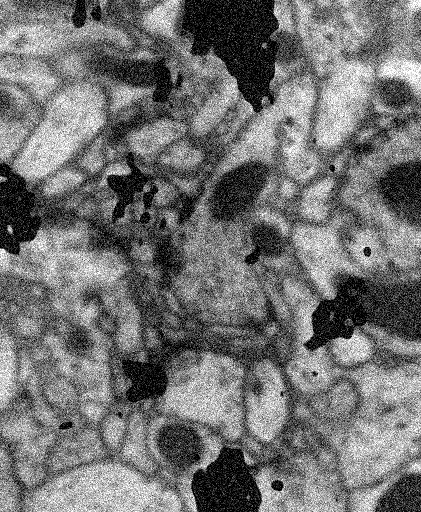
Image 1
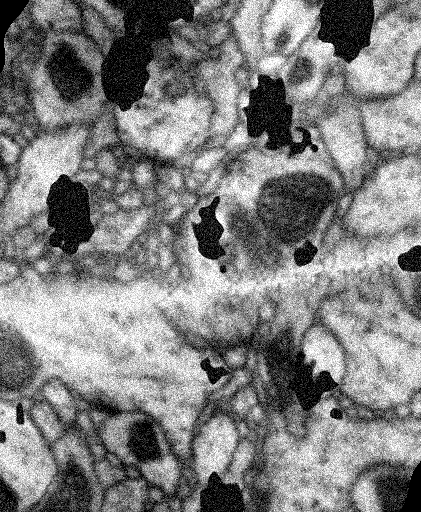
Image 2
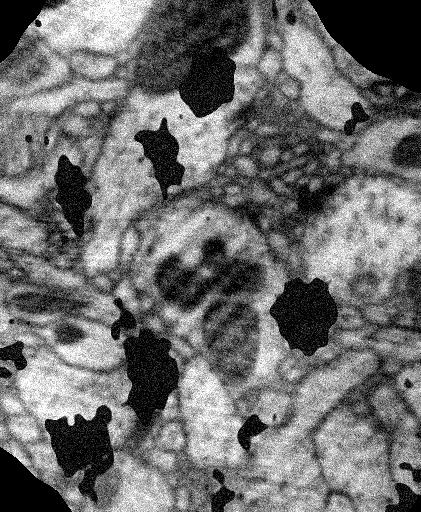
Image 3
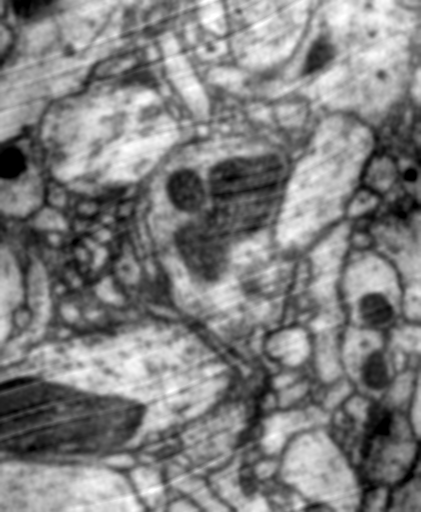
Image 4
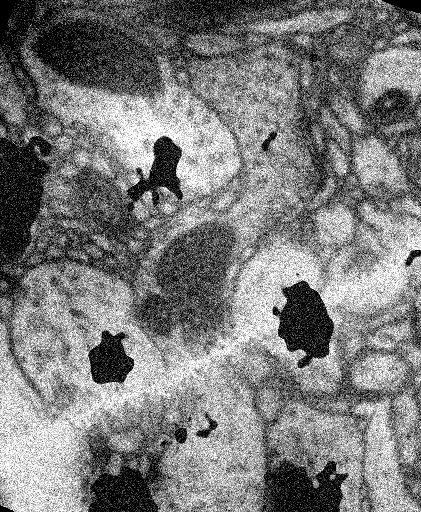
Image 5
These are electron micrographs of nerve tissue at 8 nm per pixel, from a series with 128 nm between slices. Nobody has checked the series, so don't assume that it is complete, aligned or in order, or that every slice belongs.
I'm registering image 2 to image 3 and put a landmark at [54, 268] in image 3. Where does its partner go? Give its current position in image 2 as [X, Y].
[251, 412]

